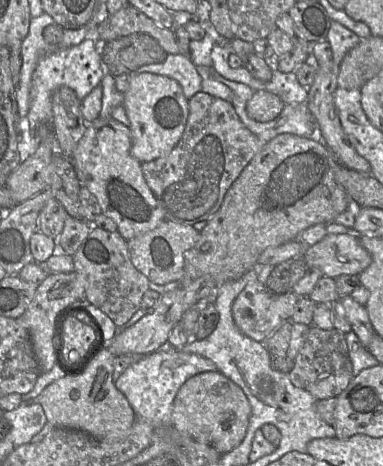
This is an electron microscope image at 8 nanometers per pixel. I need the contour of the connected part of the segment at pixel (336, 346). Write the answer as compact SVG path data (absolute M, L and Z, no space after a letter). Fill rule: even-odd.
M311 326L309 335L294 359L294 367L288 376L294 386L309 392L316 400L337 397L354 377L345 334L335 327L324 330Z

